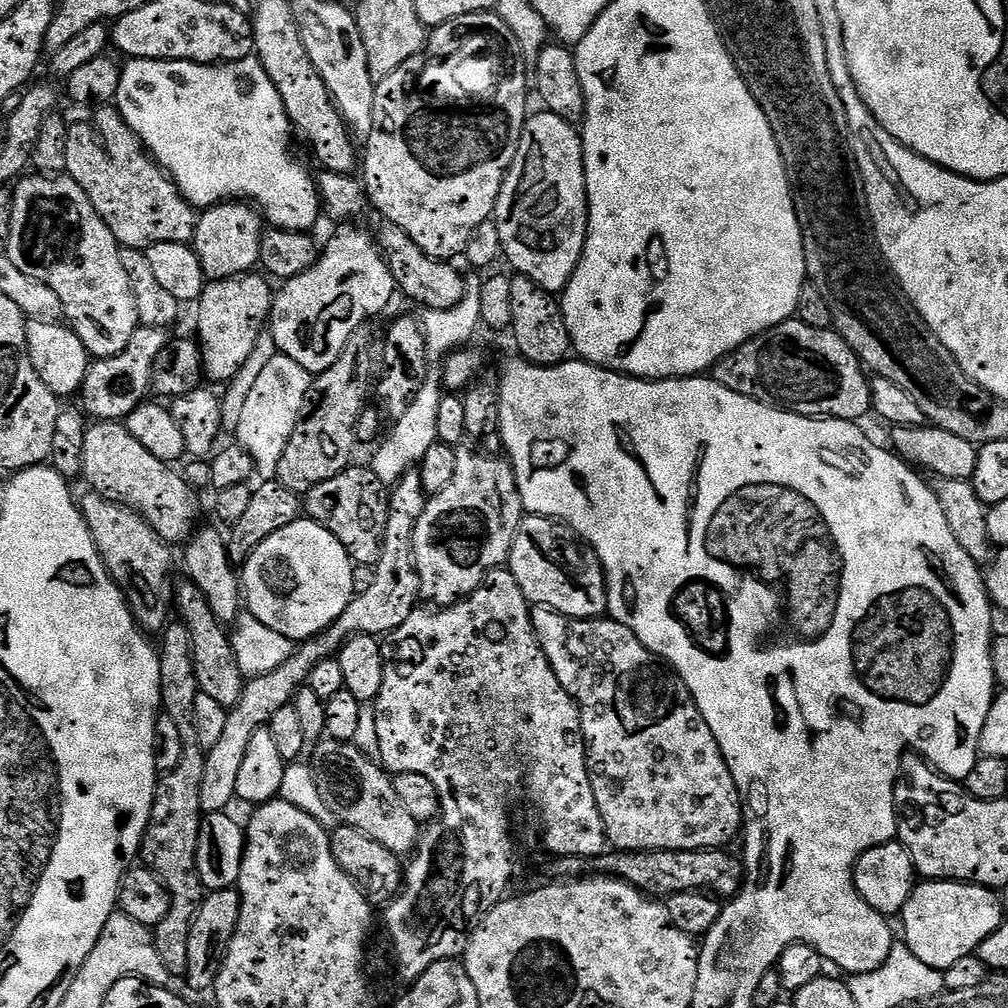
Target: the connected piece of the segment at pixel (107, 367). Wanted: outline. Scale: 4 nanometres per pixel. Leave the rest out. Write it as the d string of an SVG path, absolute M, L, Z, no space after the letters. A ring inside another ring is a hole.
M141 326L134 330L130 342L126 342L126 350L113 356L93 359L89 363L84 385L81 386L78 393L78 400L81 400L79 403L82 405L83 411L96 422L127 420L130 413L139 404L143 404L149 399L156 359L158 354L162 354L169 339L169 333L165 329Z

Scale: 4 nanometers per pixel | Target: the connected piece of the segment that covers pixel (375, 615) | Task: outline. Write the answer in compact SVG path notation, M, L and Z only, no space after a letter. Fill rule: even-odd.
M419 471L407 472L390 490L386 534L384 535L384 545L380 551L380 559L376 568L374 586L370 586L370 590L366 590L366 594L353 598L346 606L344 613L325 632L321 632L318 636L313 636L310 640L303 641L293 651L292 656L286 658L286 662L282 662L282 666L278 666L278 670L270 670L270 674L265 676L251 677L245 683L242 690L242 698L230 709L226 718L226 731L222 733L222 738L219 742L214 745L214 750L210 750L204 757L206 771L202 774L201 813L223 812L231 809L230 806L234 804L236 791L238 790L238 773L242 767L242 762L246 759L246 750L250 746L250 738L254 738L254 730L265 727L268 720L274 718L277 710L282 710L282 706L292 704L295 701L296 691L307 685L310 670L314 670L314 666L318 666L318 662L335 657L339 653L340 647L343 646L344 641L349 640L351 636L363 634L377 638L383 637L385 634L393 632L398 626L402 626L402 622L406 622L406 618L410 618L410 614L417 611L418 604L416 604L416 599L421 599L422 593L420 590L420 579L416 573L414 554L412 553L412 539L414 538L414 528L418 526L418 518L422 518L427 504L428 495L424 493Z

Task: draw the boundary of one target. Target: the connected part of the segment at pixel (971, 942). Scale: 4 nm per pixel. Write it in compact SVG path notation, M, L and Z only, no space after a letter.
M924 880L913 888L906 902L903 943L936 972L944 972L954 962L973 955L998 926L1005 923L1004 908L995 891L981 884L962 884L959 880Z

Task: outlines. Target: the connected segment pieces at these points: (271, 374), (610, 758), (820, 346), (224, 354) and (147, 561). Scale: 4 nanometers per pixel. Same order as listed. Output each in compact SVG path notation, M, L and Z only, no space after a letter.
M282 355L271 359L263 367L262 374L255 379L254 386L243 403L242 418L239 419L234 440L254 458L255 475L261 476L261 481L276 480L278 462L282 462L286 442L290 442L290 434L294 434L294 426L300 420L304 400L308 396L313 379L313 373L302 370L302 366L294 362L294 358Z
M532 608L532 625L540 643L540 649L546 654L554 674L558 674L558 682L572 695L576 705L580 707L584 742L588 750L588 773L594 786L594 802L598 802L598 810L602 814L604 829L608 835L609 845L622 852L645 852L655 848L670 850L698 850L699 848L723 849L738 835L742 828L742 801L740 791L730 774L730 766L726 766L726 758L722 758L722 750L710 734L710 726L702 718L690 690L671 668L665 666L651 652L638 642L638 638L626 626L617 620L601 618L598 620L571 620L560 612L551 612L549 608Z
M799 318L783 320L761 336L747 340L742 346L738 346L738 350L717 362L710 370L710 376L726 386L726 390L734 390L734 394L742 394L763 404L773 404L785 412L793 412L799 416L860 422L864 415L872 412L870 376L856 357L855 350L832 328L806 326L806 322Z
M256 275L209 281L196 301L198 343L200 353L204 355L204 374L209 381L229 382L236 377L252 354L258 338L266 332L272 314L274 288L263 275Z
M88 490L84 497L79 497L80 513L88 523L94 546L114 578L116 585L124 591L128 609L136 624L146 634L163 633L170 623L168 611L174 608L174 584L172 588L172 552L173 549L152 527L132 508L117 504L105 496Z

